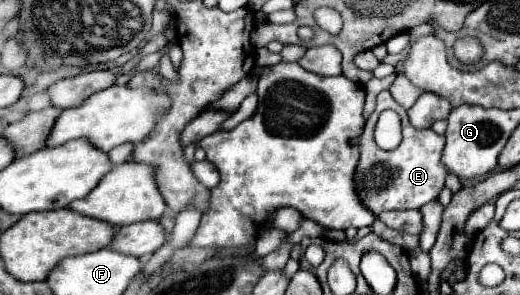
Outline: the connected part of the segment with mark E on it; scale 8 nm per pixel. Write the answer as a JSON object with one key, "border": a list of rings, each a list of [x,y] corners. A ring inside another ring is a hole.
{"border":[[[382,91],[376,97],[376,109],[370,115],[370,119],[366,121],[364,133],[362,137],[356,141],[360,145],[360,163],[356,167],[356,187],[358,187],[358,195],[364,201],[364,205],[370,207],[370,211],[374,211],[376,215],[380,215],[382,211],[406,211],[406,209],[420,209],[422,205],[438,199],[442,187],[444,187],[444,179],[448,175],[448,171],[444,171],[444,167],[440,167],[440,155],[444,149],[444,137],[434,133],[432,129],[424,129],[424,131],[416,131],[410,123],[408,123],[408,115],[406,109],[400,107],[390,91]],[[386,109],[392,109],[400,115],[402,119],[402,143],[394,149],[394,151],[382,151],[380,147],[376,147],[374,143],[374,127],[378,121],[378,115]]]}

